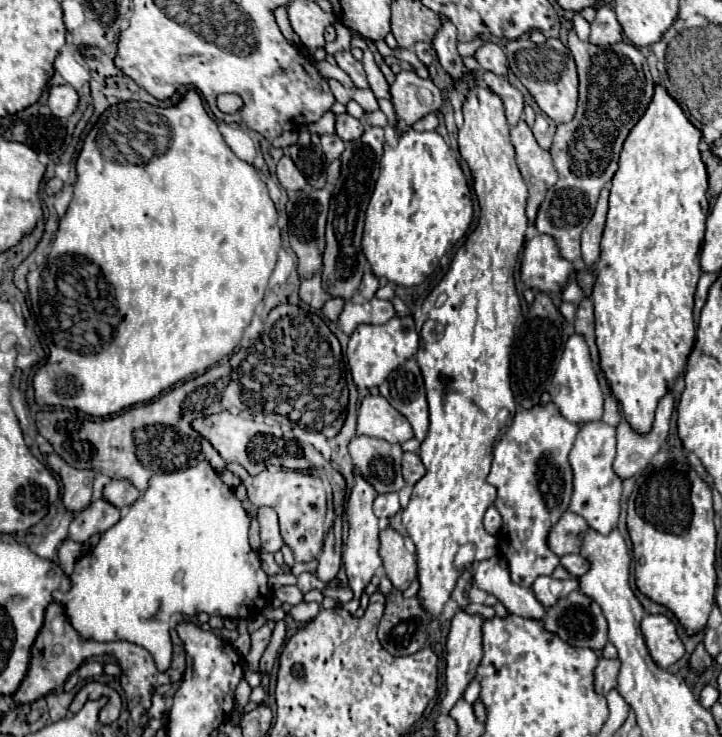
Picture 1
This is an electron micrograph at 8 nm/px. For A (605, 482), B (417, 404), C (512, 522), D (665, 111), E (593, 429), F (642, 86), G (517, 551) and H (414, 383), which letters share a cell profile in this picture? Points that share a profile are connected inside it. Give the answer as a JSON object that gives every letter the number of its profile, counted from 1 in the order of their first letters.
{"A":1,"B":2,"C":3,"D":4,"E":1,"F":5,"G":3,"H":2}

